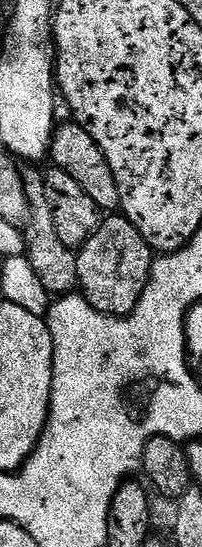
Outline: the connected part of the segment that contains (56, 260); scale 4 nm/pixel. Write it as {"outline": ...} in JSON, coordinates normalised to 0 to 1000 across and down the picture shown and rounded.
{"outline":[[[168,302],[109,305],[119,353],[139,358],[149,408],[119,417],[129,431],[129,473],[178,492],[178,506],[198,506],[198,521],[257,543],[342,539],[386,525],[386,470],[371,453],[317,448],[277,426],[277,410],[257,406],[257,375],[238,375],[228,358],[223,318]]]}

